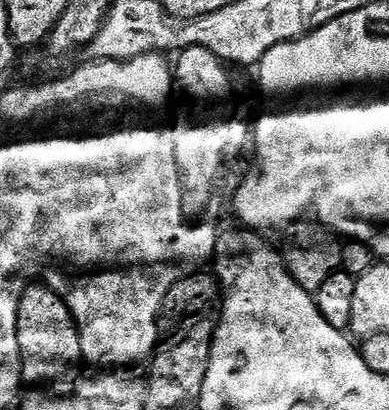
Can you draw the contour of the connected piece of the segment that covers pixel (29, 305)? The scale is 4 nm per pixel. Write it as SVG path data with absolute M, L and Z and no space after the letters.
M44 284L31 285L19 299L17 312L18 346L21 362L21 379L25 382L52 382L66 375L68 370L78 361L83 359L83 344L80 332L77 330L76 321L72 312L65 306L64 301L56 292Z

